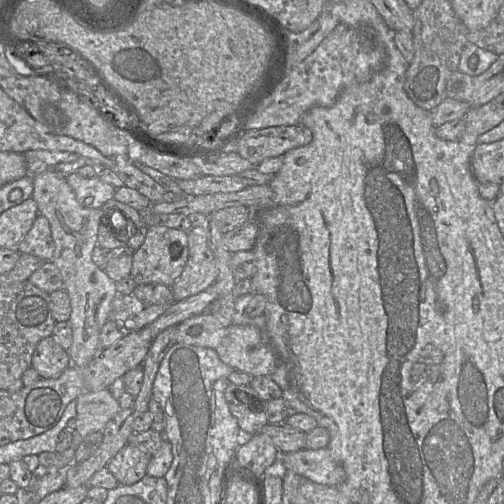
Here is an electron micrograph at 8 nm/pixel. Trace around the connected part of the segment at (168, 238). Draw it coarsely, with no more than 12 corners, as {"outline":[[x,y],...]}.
{"outline":[[148,227],[131,276],[171,287],[184,270],[188,233]]}

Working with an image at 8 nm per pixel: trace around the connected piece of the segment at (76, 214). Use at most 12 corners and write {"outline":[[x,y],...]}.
{"outline":[[35,174],[71,301],[71,364],[103,350],[118,294],[92,259],[109,211],[79,204],[66,176]]}

